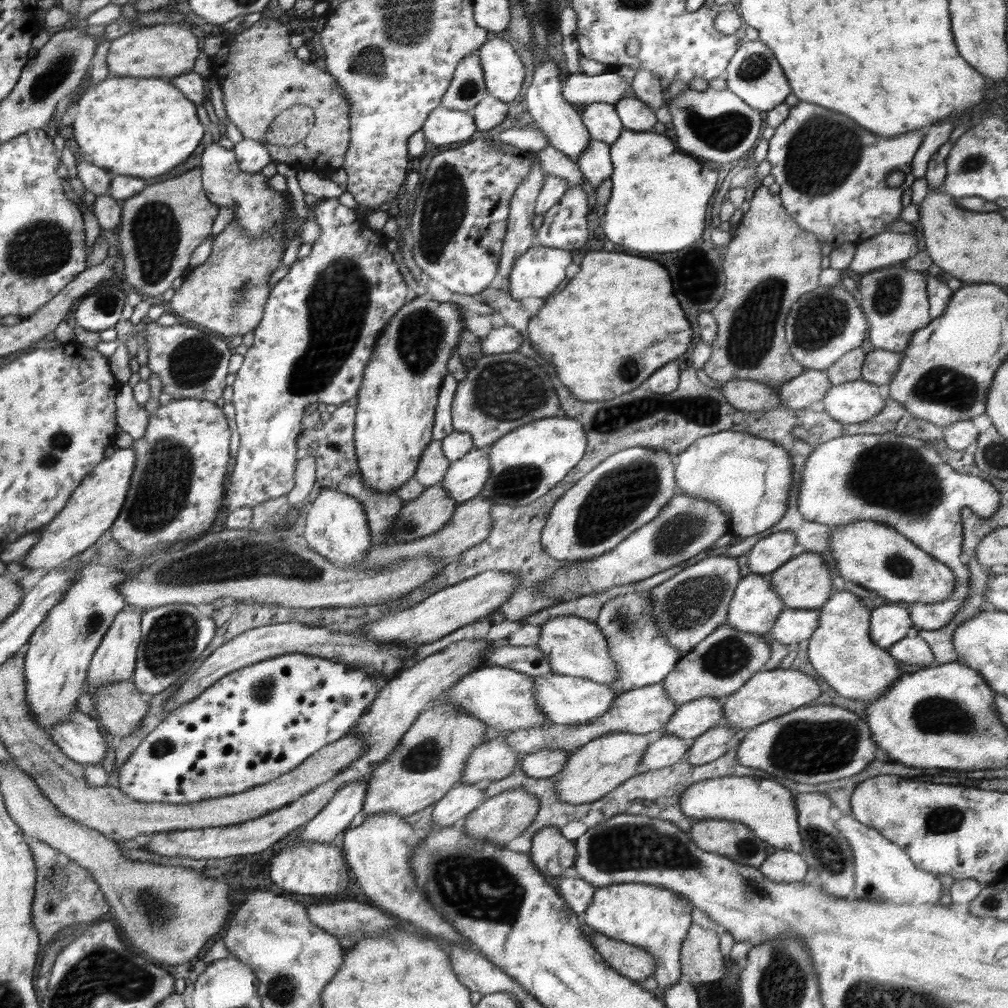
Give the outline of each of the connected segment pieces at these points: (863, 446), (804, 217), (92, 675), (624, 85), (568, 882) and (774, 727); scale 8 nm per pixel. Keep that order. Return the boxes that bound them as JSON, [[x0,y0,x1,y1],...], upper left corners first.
[[798,434,988,630],[767,101,927,248],[87,607,143,692],[562,68,634,105],[558,876,596,913],[733,705,877,785]]

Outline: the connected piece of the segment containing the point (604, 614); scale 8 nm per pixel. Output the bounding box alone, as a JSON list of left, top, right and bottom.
[594,591,681,694]

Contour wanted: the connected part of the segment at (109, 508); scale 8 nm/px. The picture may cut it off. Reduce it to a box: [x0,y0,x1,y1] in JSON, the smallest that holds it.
[20,445,136,571]

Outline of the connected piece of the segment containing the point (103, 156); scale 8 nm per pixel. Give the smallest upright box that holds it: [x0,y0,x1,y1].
[69,77,204,178]

